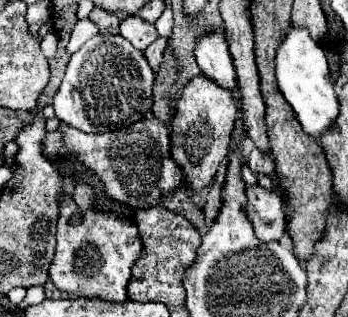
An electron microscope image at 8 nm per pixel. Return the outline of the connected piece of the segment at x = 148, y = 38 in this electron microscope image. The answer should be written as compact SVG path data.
M127 17L123 23L121 23L121 35L137 49L145 51L159 35L157 35L157 29L153 23L147 23L143 21L141 17Z

